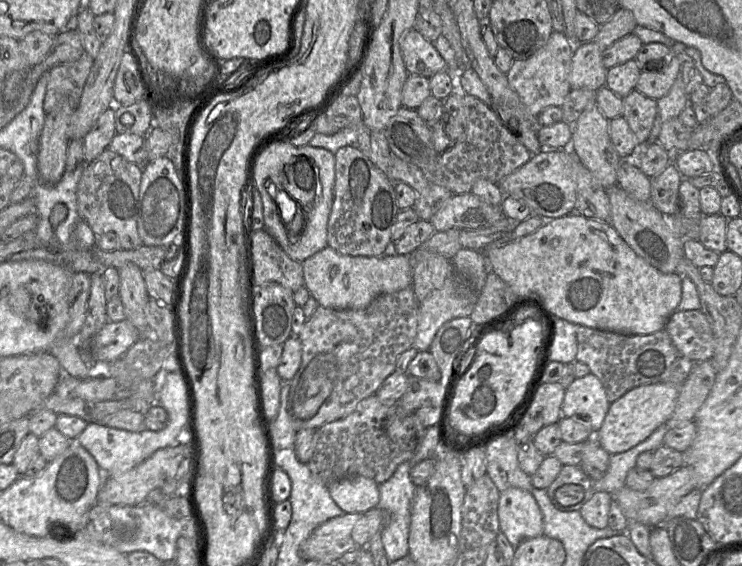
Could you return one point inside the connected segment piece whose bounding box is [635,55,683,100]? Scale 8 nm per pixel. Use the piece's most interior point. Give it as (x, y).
(654, 84)

